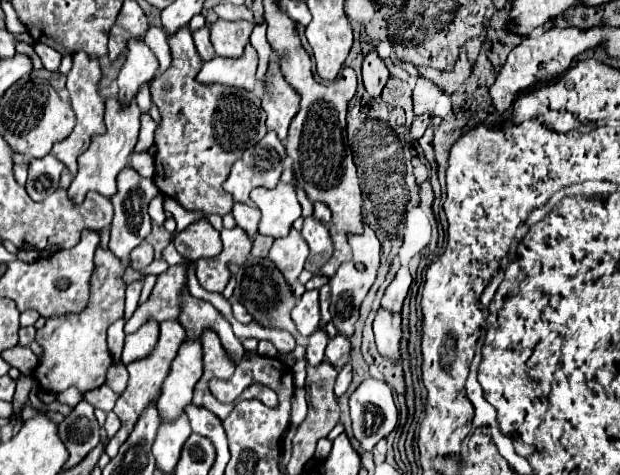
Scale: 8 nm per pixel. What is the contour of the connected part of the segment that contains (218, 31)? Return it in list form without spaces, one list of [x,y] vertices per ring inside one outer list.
[[[217,19],[211,25],[211,43],[219,57],[241,57],[245,45],[249,43],[253,23],[249,21],[223,21]]]

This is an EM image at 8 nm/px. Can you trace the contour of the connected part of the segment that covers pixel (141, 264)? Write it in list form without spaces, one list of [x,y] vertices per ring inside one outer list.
[[[143,241],[139,247],[135,247],[131,251],[131,265],[133,265],[133,269],[143,271],[145,267],[151,265],[151,261],[153,261],[153,247],[149,243]]]

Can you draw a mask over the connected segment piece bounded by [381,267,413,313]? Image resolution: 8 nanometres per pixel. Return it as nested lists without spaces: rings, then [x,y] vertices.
[[[401,267],[393,279],[393,283],[387,287],[385,295],[383,295],[383,301],[381,301],[381,307],[389,307],[389,311],[399,311],[401,313],[401,307],[403,307],[403,301],[409,293],[409,287],[411,287],[411,275],[409,275],[409,269],[407,267]]]

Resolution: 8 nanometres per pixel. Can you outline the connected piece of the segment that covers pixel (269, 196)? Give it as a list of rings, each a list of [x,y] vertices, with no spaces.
[[[279,183],[275,189],[255,187],[251,199],[261,209],[259,233],[271,237],[285,237],[295,219],[301,217],[301,205],[293,183]]]

